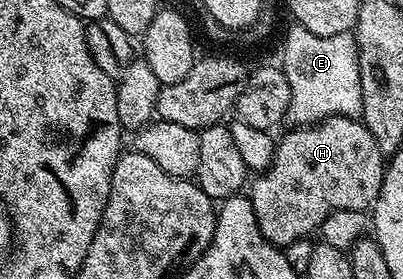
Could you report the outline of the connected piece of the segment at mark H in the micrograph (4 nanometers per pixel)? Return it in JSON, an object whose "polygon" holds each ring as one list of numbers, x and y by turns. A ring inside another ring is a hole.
{"polygon":[[327,117,316,125,292,127,289,130,284,138,281,136,277,140,270,167,257,176,260,178,256,182,251,182,250,192,258,231,271,245,281,247,295,240,311,238,334,211,371,210,380,194,386,168,386,156,378,149,363,121,355,117]]}

